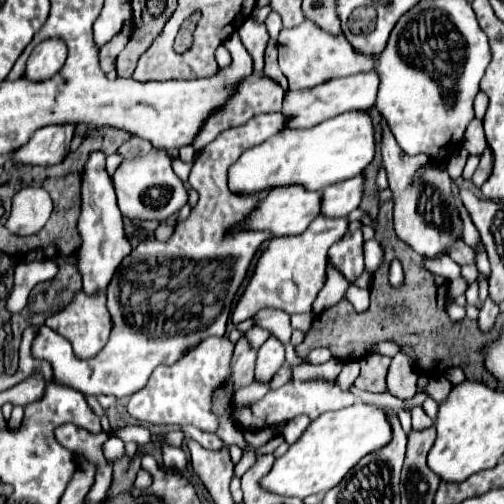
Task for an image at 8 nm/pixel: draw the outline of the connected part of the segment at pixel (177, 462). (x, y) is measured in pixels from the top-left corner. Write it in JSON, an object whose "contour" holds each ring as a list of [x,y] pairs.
{"contour":[[[161,448],[163,450],[163,466],[167,470],[183,472],[187,466],[187,456],[181,448]]]}

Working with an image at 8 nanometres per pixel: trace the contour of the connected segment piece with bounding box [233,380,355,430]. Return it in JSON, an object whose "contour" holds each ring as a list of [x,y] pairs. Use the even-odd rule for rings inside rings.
{"contour":[[[323,380],[290,381],[277,390],[270,391],[263,400],[255,402],[253,406],[235,408],[233,410],[233,422],[237,422],[245,430],[261,430],[261,428],[291,420],[299,414],[309,414],[311,420],[315,420],[317,416],[321,416],[325,412],[341,410],[341,408],[347,408],[351,404],[355,404],[355,396],[351,392],[343,392],[335,382],[323,382]]]}

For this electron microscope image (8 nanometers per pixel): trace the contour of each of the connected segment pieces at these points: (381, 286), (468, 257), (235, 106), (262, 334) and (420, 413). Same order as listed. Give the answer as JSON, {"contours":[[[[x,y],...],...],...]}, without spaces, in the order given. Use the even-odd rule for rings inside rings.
{"contours":[[[[387,200],[379,208],[379,216],[375,220],[375,240],[383,246],[383,262],[375,272],[375,286],[371,286],[371,308],[363,314],[357,314],[347,298],[339,300],[333,308],[323,310],[319,316],[313,318],[311,328],[305,332],[305,340],[297,346],[299,356],[307,356],[313,348],[325,346],[331,350],[333,358],[347,362],[347,360],[361,360],[367,348],[377,342],[393,340],[401,346],[401,352],[411,358],[421,358],[423,376],[435,376],[445,372],[447,368],[459,366],[465,370],[469,380],[483,382],[485,386],[495,388],[495,378],[485,372],[481,360],[481,346],[495,338],[497,334],[481,332],[477,320],[463,318],[459,322],[451,322],[445,312],[445,294],[447,294],[447,280],[425,270],[423,264],[429,260],[419,256],[411,246],[403,244],[393,230],[393,200]],[[397,258],[405,268],[405,284],[401,288],[391,288],[387,282],[389,262]],[[437,278],[437,284],[435,284]],[[421,348],[421,350],[415,350]]],[[[462,237],[455,240],[448,254],[451,256],[451,259],[460,266],[465,264],[476,264],[475,254],[472,248],[466,245]]],[[[251,74],[251,76],[247,76],[247,78],[241,78],[239,84],[235,86],[235,92],[225,100],[225,104],[219,106],[219,108],[203,122],[201,130],[197,132],[197,136],[195,136],[195,140],[193,140],[193,148],[195,148],[195,150],[205,148],[211,140],[215,140],[215,136],[217,136],[219,132],[223,132],[223,130],[227,130],[227,128],[231,128],[231,126],[241,126],[241,124],[245,124],[249,118],[257,116],[257,114],[279,112],[281,100],[283,100],[283,92],[285,92],[285,90],[283,90],[277,82],[269,80],[267,76]]],[[[253,326],[247,332],[243,332],[243,338],[247,338],[253,348],[259,348],[259,344],[263,344],[263,340],[267,340],[267,336],[269,336],[269,330],[263,330],[259,326]]],[[[421,406],[413,408],[413,410],[411,410],[411,416],[413,416],[413,426],[415,426],[415,428],[427,428],[427,426],[433,424],[431,418],[425,414],[425,410],[423,410]]]]}

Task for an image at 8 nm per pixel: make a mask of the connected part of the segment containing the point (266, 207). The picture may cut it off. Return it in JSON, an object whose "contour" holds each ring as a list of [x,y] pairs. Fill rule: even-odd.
{"contour":[[[299,186],[275,188],[265,198],[261,198],[259,204],[231,228],[231,232],[269,232],[271,236],[301,234],[309,226],[309,222],[319,214],[319,200],[319,192],[307,192]]]}

